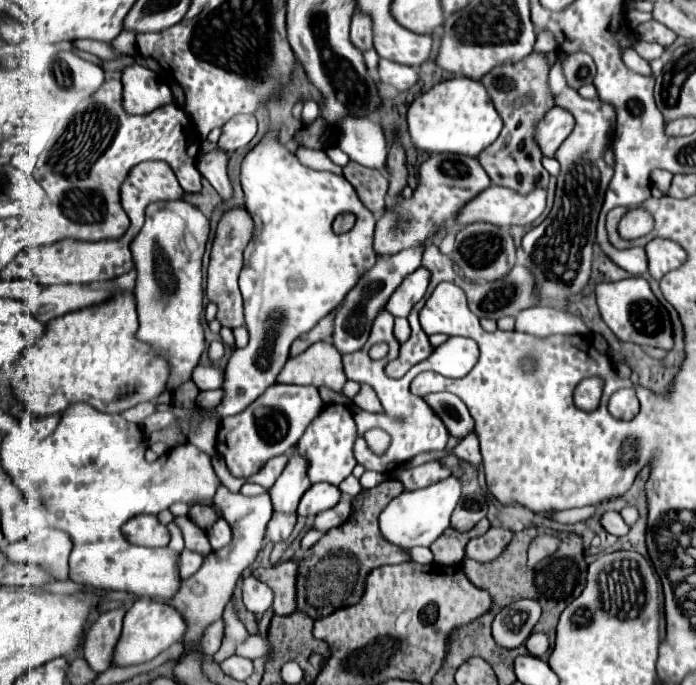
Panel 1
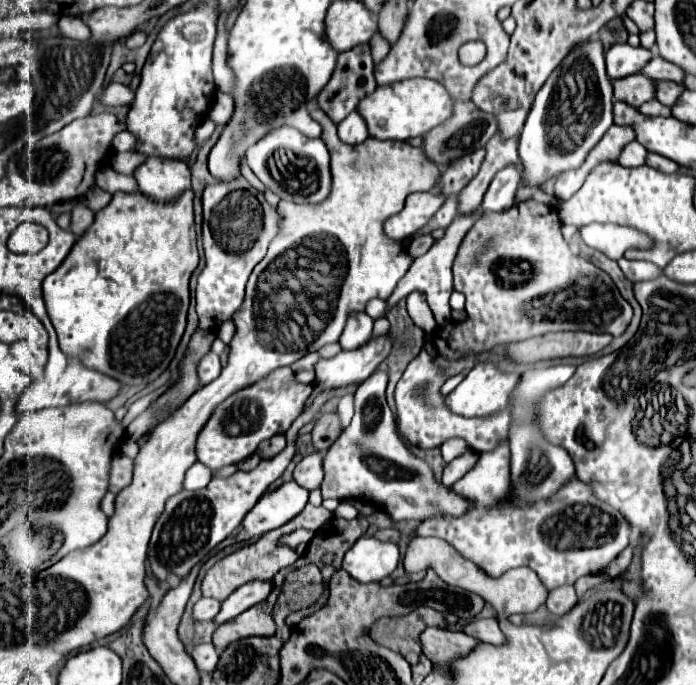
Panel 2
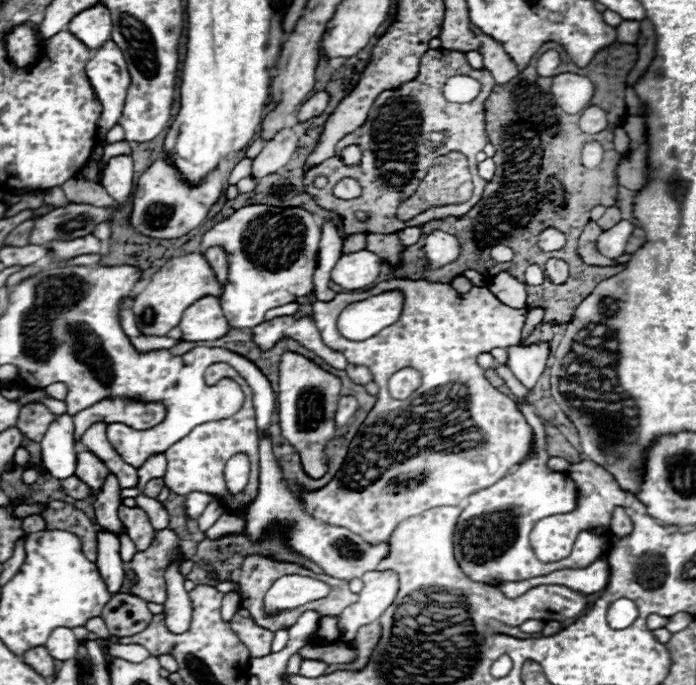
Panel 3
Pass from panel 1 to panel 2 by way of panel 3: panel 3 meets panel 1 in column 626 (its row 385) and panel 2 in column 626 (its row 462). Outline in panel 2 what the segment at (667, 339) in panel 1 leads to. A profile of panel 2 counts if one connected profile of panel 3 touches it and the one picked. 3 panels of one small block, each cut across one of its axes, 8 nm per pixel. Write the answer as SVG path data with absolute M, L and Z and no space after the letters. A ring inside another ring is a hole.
M534 200L514 204L504 212L484 212L462 240L452 267L453 288L464 292L468 318L454 324L446 340L448 350L442 350L438 356L460 360L488 352L498 344L530 338L534 328L530 330L530 326L526 326L526 314L538 326L536 336L558 330L586 330L620 336L626 330L632 320L630 304L620 296L606 272L572 254L560 228L558 210ZM480 238L494 242L484 254L480 254ZM590 292L598 292L596 308L592 306L594 298Z

